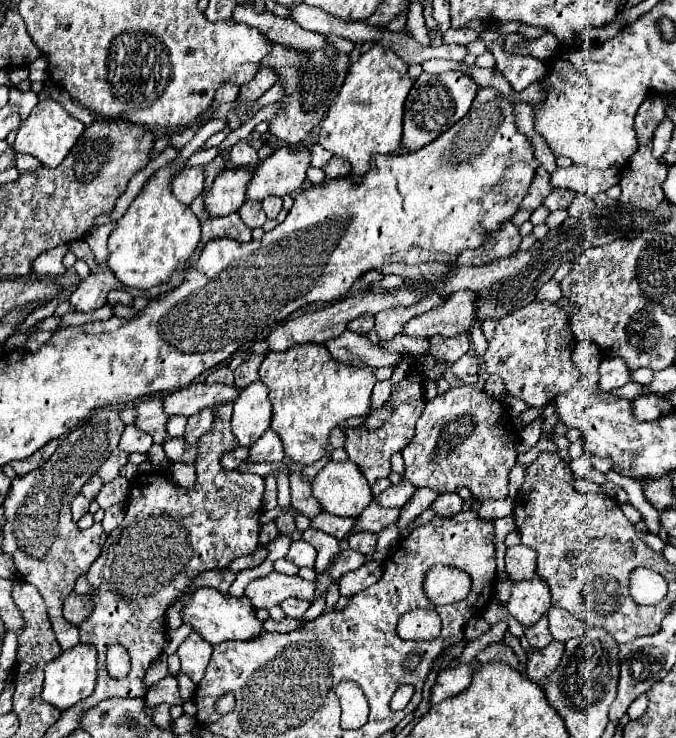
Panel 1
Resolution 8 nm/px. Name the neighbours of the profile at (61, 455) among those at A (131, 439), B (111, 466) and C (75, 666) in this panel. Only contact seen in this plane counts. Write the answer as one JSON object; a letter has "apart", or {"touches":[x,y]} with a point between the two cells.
{"A":{"touches":[121,435]},"B":{"touches":[106,459]},"C":{"touches":[71,647]}}

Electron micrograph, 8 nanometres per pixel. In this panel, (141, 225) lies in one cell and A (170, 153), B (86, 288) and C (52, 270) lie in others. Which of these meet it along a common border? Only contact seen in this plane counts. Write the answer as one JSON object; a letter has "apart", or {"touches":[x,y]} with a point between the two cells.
{"A":{"touches":[167,163]},"B":{"touches":[115,275]},"C":"apart"}

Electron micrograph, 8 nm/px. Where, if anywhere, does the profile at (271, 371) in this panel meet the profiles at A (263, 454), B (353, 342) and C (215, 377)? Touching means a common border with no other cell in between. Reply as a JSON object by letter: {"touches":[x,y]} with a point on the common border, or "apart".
{"A":{"touches":[280,439]},"B":{"touches":[346,362]},"C":"apart"}

